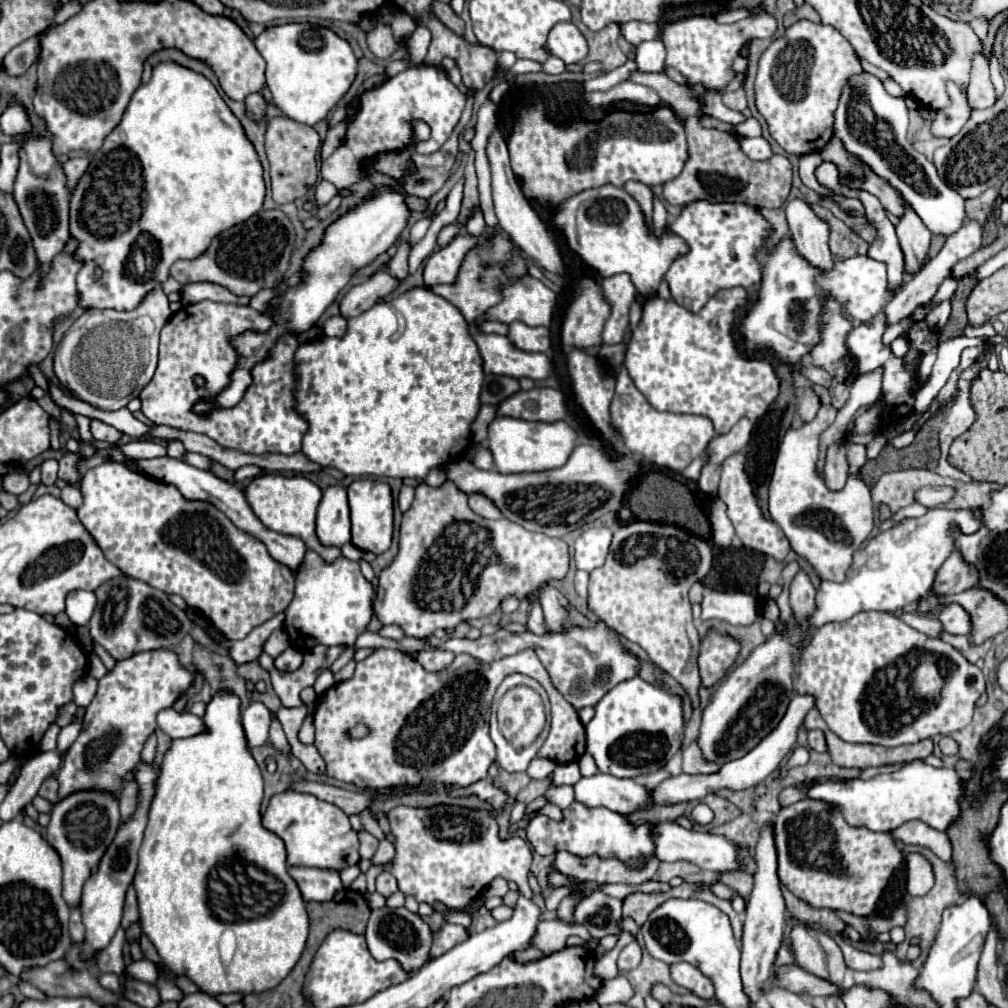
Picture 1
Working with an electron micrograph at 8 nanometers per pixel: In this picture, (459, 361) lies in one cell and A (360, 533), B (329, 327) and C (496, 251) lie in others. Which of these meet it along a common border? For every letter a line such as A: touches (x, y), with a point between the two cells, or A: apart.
A: touches (369, 477)
B: touches (339, 337)
C: touches (451, 303)

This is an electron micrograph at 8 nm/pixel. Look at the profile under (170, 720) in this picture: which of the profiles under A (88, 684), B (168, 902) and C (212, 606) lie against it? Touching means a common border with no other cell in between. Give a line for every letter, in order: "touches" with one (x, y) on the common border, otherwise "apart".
A: apart
B: touches (195, 735)
C: apart

